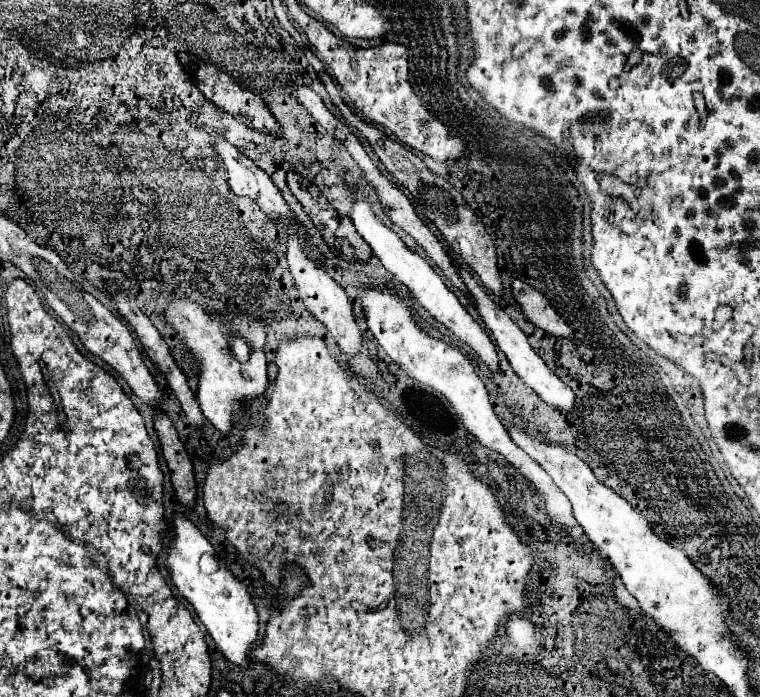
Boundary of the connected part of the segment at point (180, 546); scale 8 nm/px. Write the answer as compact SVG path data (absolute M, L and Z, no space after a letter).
M175 514L173 520L173 542L167 560L173 584L179 588L181 596L195 608L199 620L215 640L223 656L243 668L249 668L251 650L257 644L259 616L257 608L247 592L247 586L237 580L237 576L227 570L225 560L216 554L213 544L199 532L199 528L181 514Z

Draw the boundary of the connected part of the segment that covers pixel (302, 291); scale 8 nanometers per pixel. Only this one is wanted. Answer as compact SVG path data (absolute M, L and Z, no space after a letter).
M283 226L283 230L289 234L289 246L287 246L287 260L289 260L289 270L293 274L293 280L295 280L295 288L299 290L299 296L307 308L307 312L319 320L327 330L329 334L335 338L337 346L347 354L347 356L355 356L361 352L361 344L363 344L363 332L359 330L357 326L357 320L353 316L353 308L351 308L351 302L345 294L345 290L341 286L337 286L337 282L325 274L323 270L319 270L301 250L299 242L297 242L297 234L295 234L295 228L293 226Z

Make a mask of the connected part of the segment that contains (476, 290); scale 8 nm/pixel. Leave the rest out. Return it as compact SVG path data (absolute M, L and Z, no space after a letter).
M455 264L455 268L459 270L463 282L467 284L467 288L469 288L469 292L471 292L471 296L475 298L479 316L483 318L485 326L491 330L491 334L493 334L499 350L507 356L507 360L509 360L511 368L515 370L515 374L517 374L529 388L533 388L535 394L537 394L545 404L549 404L549 406L553 406L553 408L557 408L557 410L563 410L563 412L571 412L571 410L575 408L575 392L573 392L567 384L563 384L561 378L559 378L553 370L547 368L547 364L539 358L539 354L529 346L527 336L525 336L525 334L519 330L519 326L505 314L505 310L501 310L501 306L497 306L497 304L487 296L485 288L483 288L481 284L477 284L477 280L471 278L471 274L469 274L467 270L459 268L457 264Z

